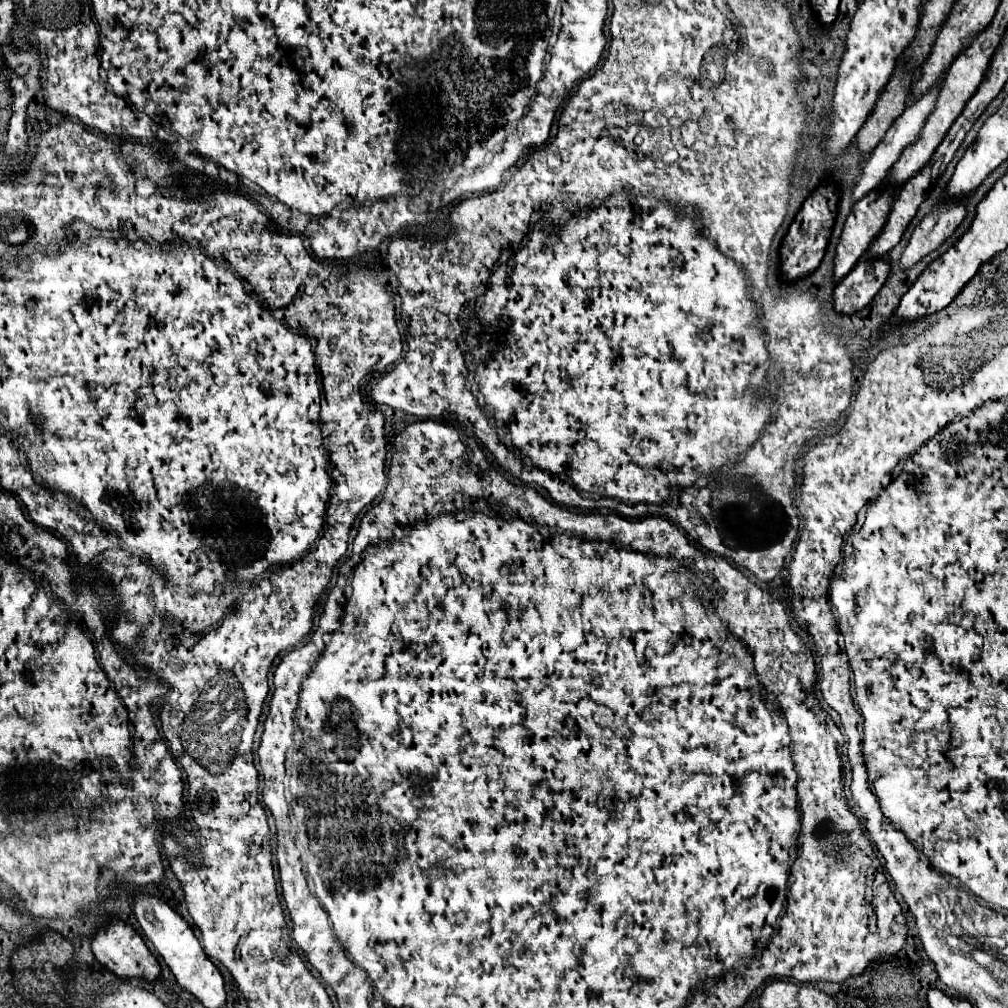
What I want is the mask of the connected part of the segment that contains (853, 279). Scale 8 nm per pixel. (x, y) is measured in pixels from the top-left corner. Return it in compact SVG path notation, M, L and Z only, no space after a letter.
M880 258L878 262L872 262L874 272L870 272L870 274L866 272L868 266L870 266L868 260L858 262L852 268L852 272L836 284L832 300L834 300L834 310L838 314L850 316L850 314L866 308L874 300L878 290L882 288L882 284L890 272L888 262L884 258Z

